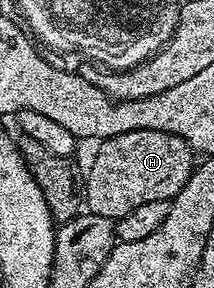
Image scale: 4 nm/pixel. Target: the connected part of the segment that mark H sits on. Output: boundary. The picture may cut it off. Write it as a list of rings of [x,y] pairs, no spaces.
[[[127,131],[123,135],[115,135],[114,137],[106,137],[96,146],[92,161],[88,162],[87,169],[89,174],[83,177],[83,201],[87,206],[88,212],[95,215],[103,215],[120,219],[123,215],[131,215],[131,211],[135,211],[135,207],[143,207],[143,203],[151,203],[158,199],[172,198],[187,183],[189,176],[193,174],[195,168],[195,151],[186,143],[179,135],[171,135],[167,131]]]

